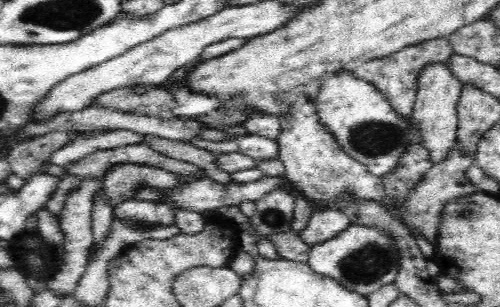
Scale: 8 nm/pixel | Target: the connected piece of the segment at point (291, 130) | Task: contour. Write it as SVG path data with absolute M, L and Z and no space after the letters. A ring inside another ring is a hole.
M296 100L296 104L290 106L288 112L280 116L280 134L278 134L277 143L279 144L279 159L285 166L283 176L292 186L293 192L303 196L306 200L314 201L320 208L333 208L334 198L338 198L342 192L353 194L353 198L358 201L384 202L386 191L381 177L374 176L368 172L368 169L355 158L348 156L337 143L333 134L325 128L325 124L320 122L315 111L315 100Z

